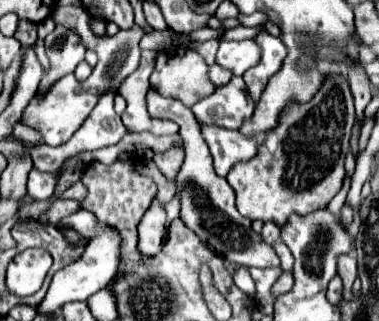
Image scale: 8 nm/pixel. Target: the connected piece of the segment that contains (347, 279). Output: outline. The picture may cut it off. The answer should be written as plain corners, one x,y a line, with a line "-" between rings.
340,256
338,258
338,274
344,282
344,300
354,300
358,294
352,292
352,284
356,280
356,260
352,260
350,256

